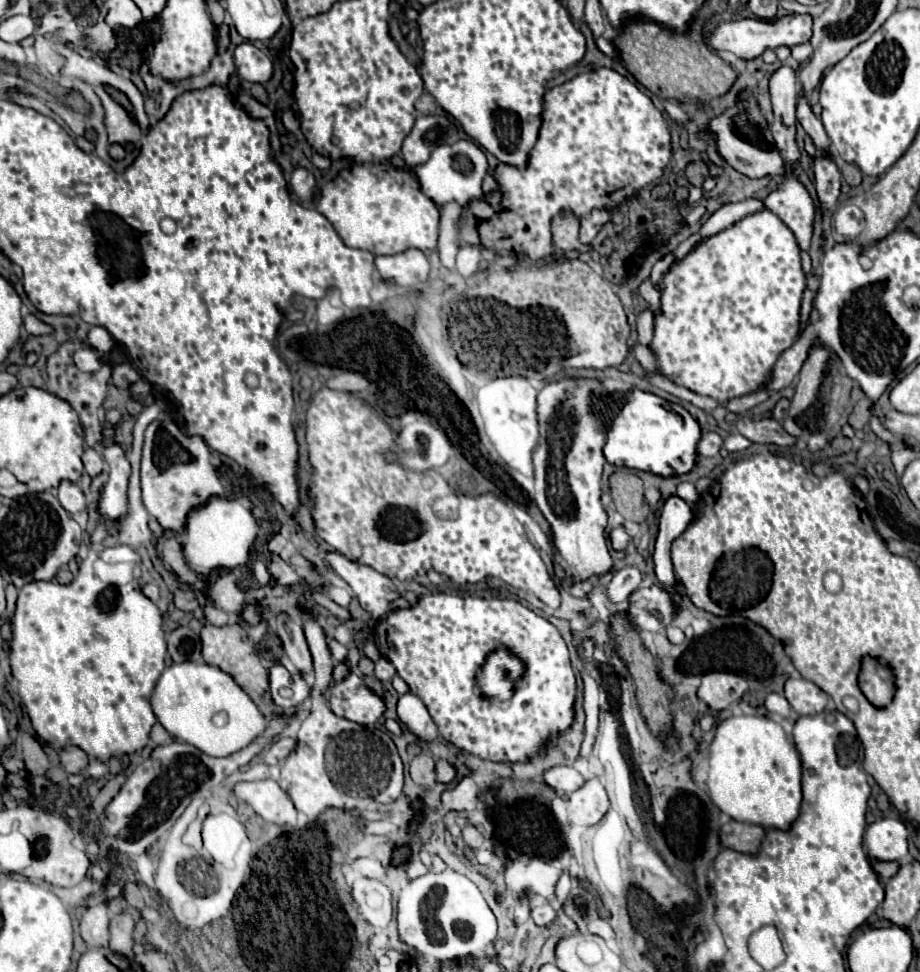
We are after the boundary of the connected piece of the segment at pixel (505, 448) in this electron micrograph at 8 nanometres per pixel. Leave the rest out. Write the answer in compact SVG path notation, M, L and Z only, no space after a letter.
M508 377L508 379L494 379L486 387L478 391L478 407L486 425L486 433L496 447L498 455L506 465L520 471L526 477L534 477L534 463L532 455L540 441L538 431L538 413L536 413L536 389L528 383L528 379Z

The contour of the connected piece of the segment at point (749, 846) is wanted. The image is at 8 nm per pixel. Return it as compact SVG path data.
M728 821L718 831L722 847L740 851L740 853L756 853L760 847L760 839L764 837L764 829L760 825Z

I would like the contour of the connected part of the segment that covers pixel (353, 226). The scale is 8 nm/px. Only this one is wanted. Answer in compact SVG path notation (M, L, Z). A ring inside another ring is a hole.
M392 161L380 163L356 163L350 169L342 169L336 179L328 181L316 199L316 209L334 225L336 233L346 245L356 245L358 249L368 249L372 255L396 255L406 249L436 251L440 235L440 207L422 193L418 179L412 171L398 169Z

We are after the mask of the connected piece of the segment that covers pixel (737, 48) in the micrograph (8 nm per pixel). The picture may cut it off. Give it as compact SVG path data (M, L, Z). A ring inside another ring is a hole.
M786 15L776 21L760 21L760 19L730 19L722 21L712 33L706 33L706 43L712 49L724 49L732 51L734 55L742 59L754 59L760 57L764 49L776 49L780 45L796 47L802 43L810 43L812 37L812 17L810 15Z

